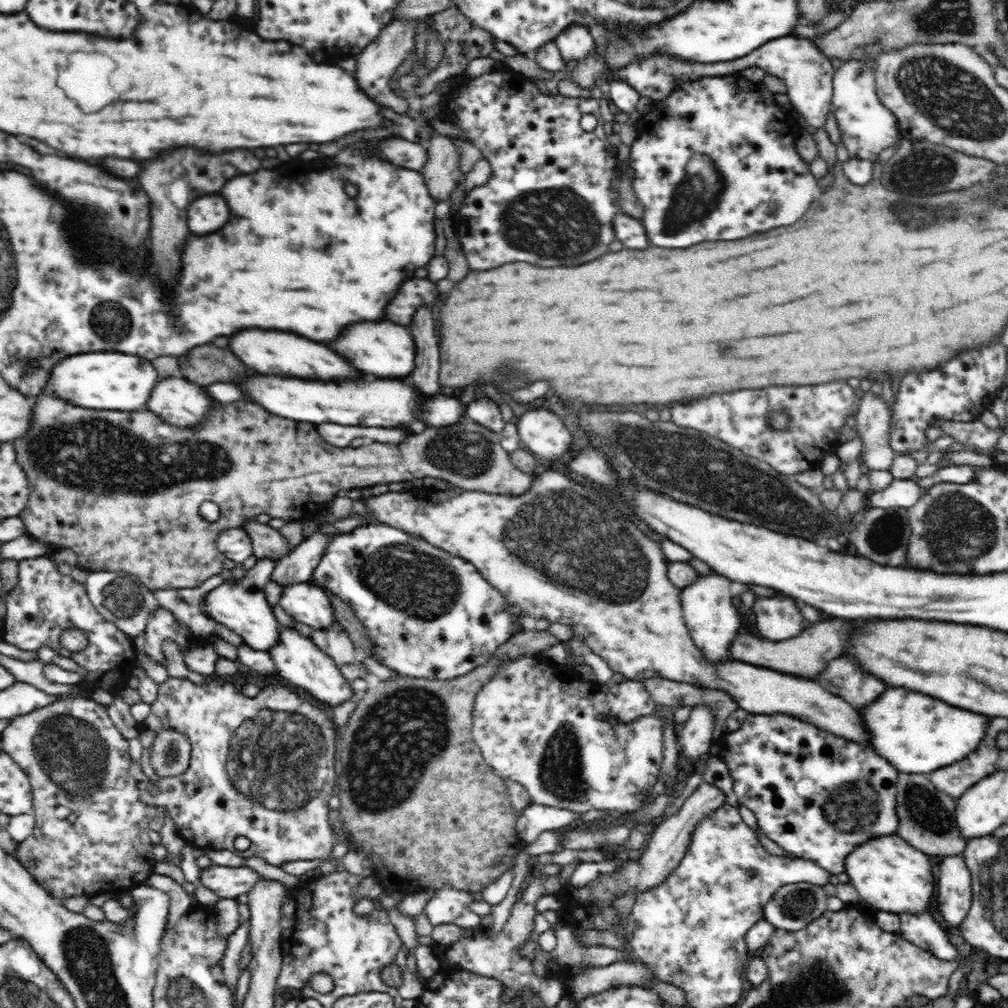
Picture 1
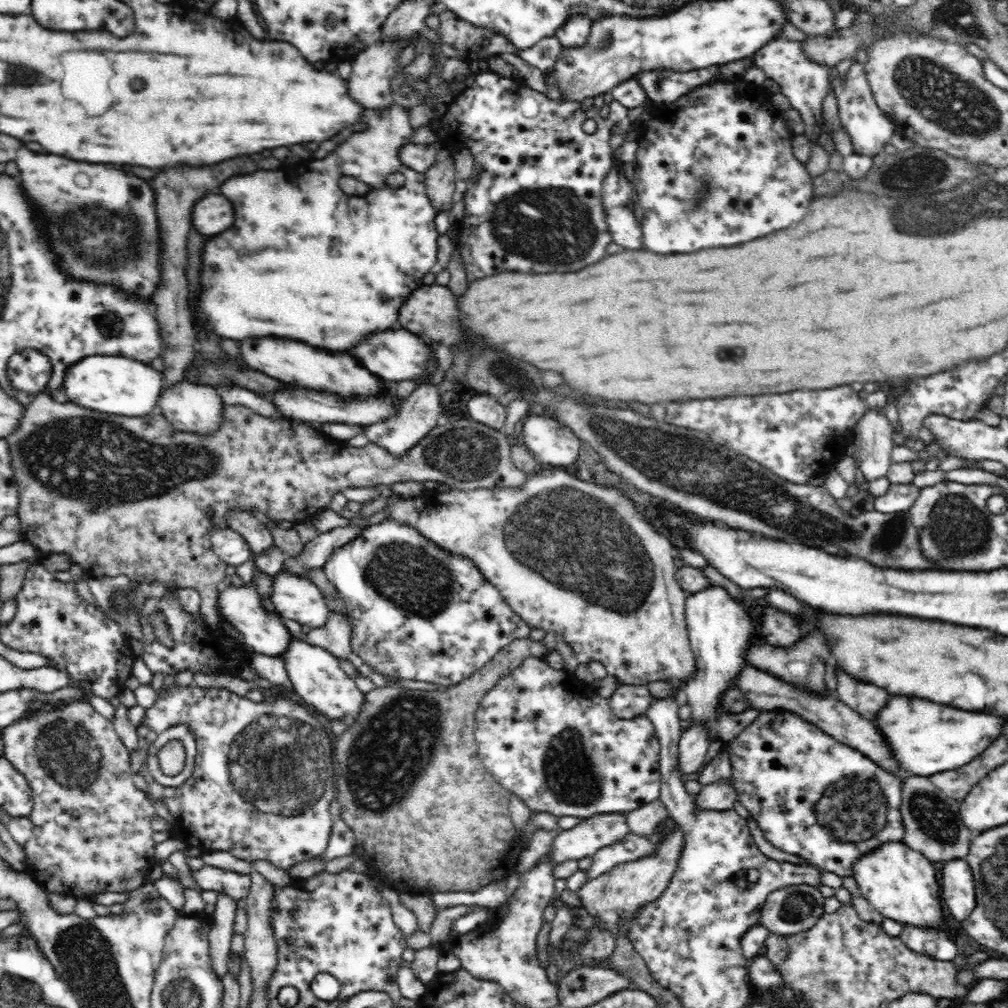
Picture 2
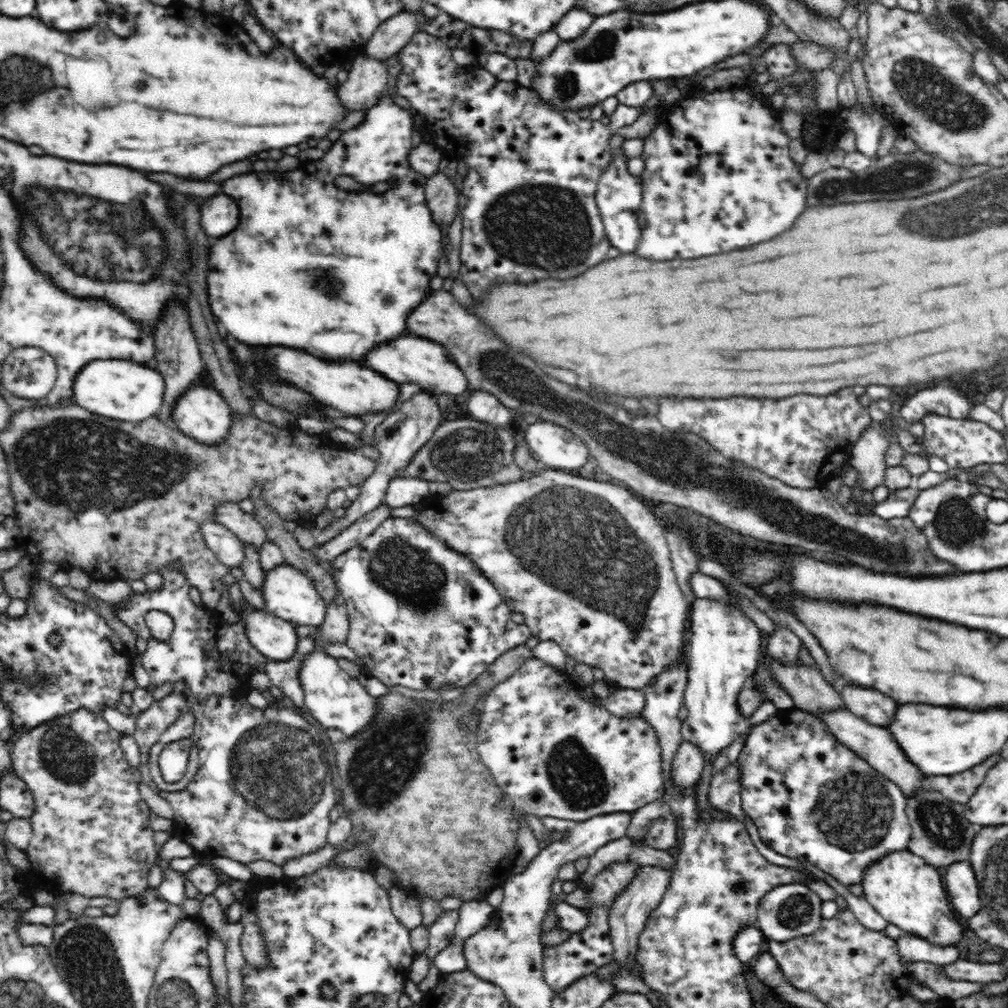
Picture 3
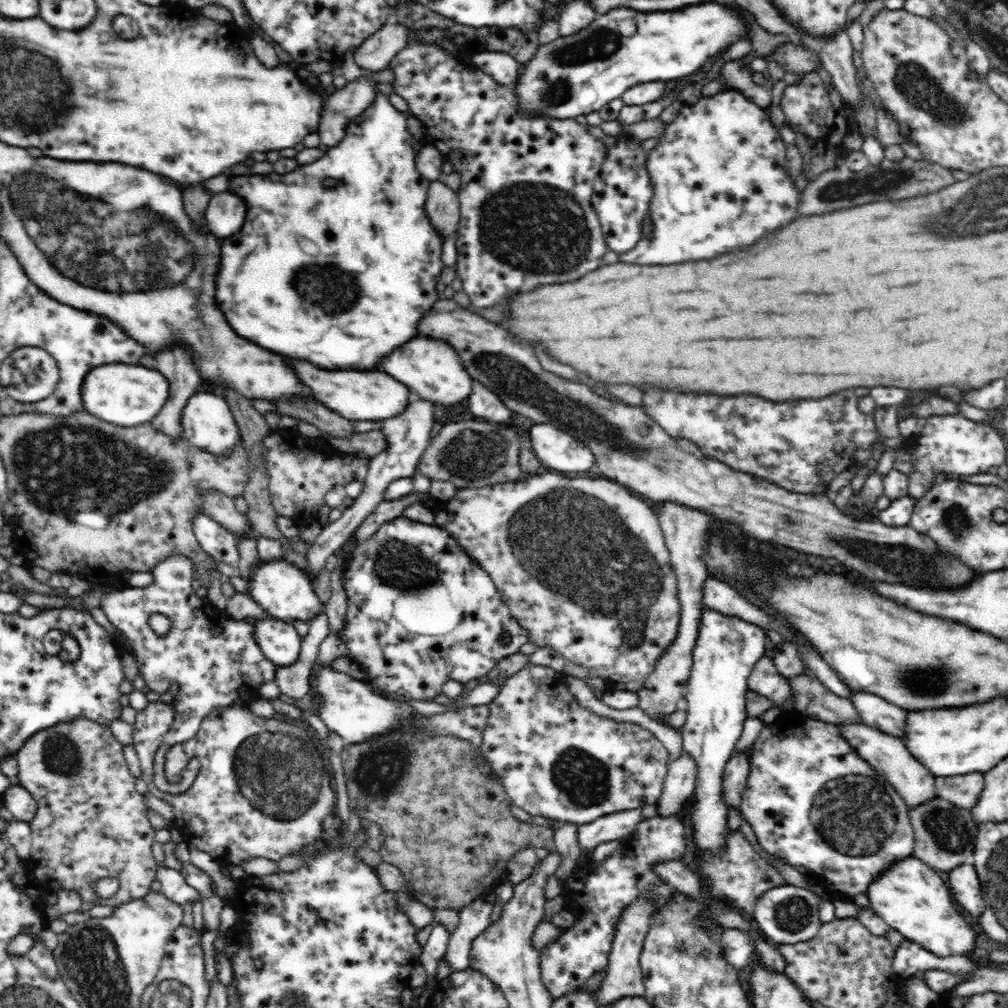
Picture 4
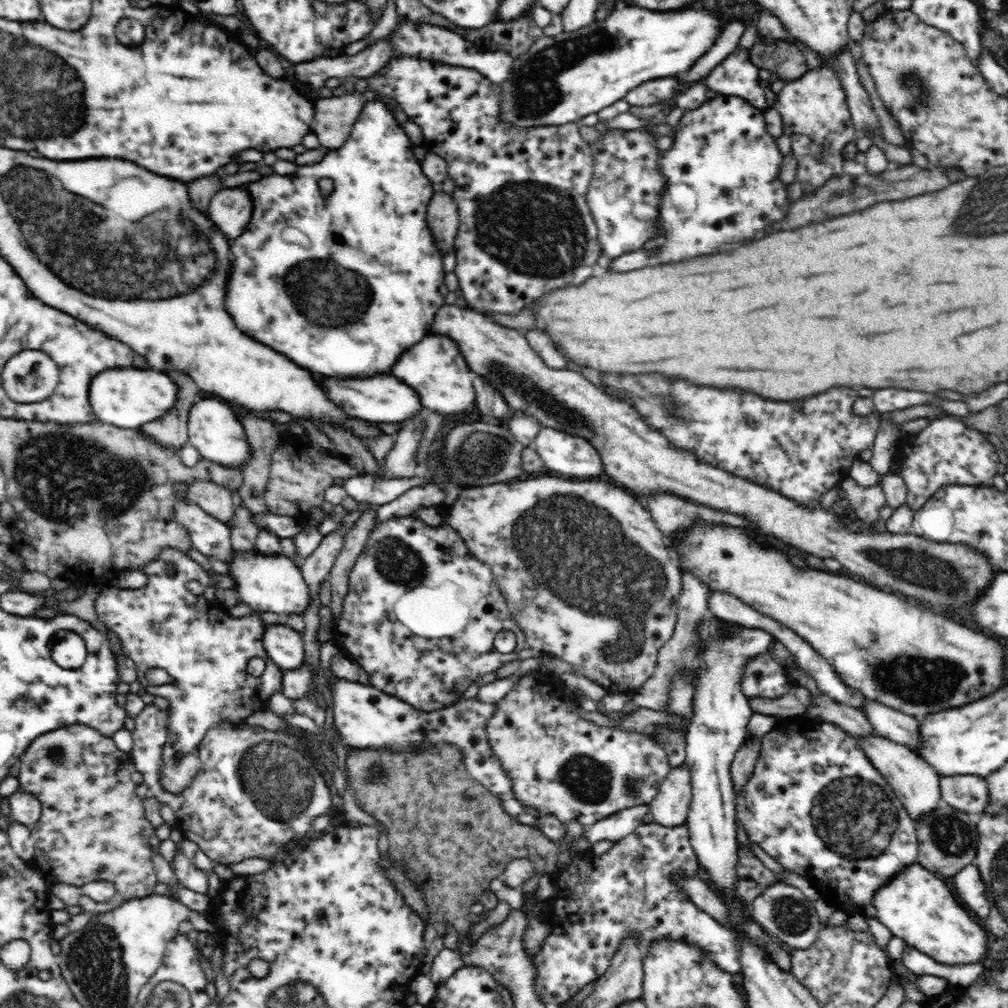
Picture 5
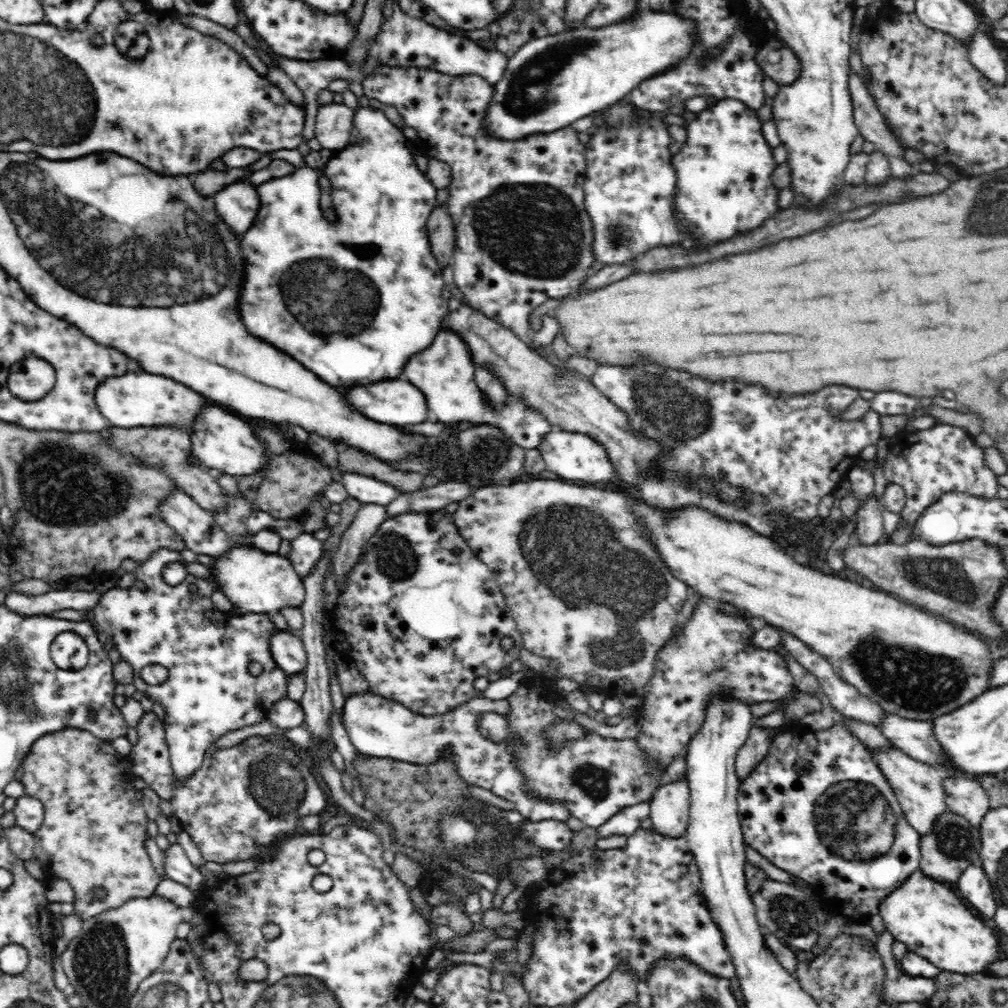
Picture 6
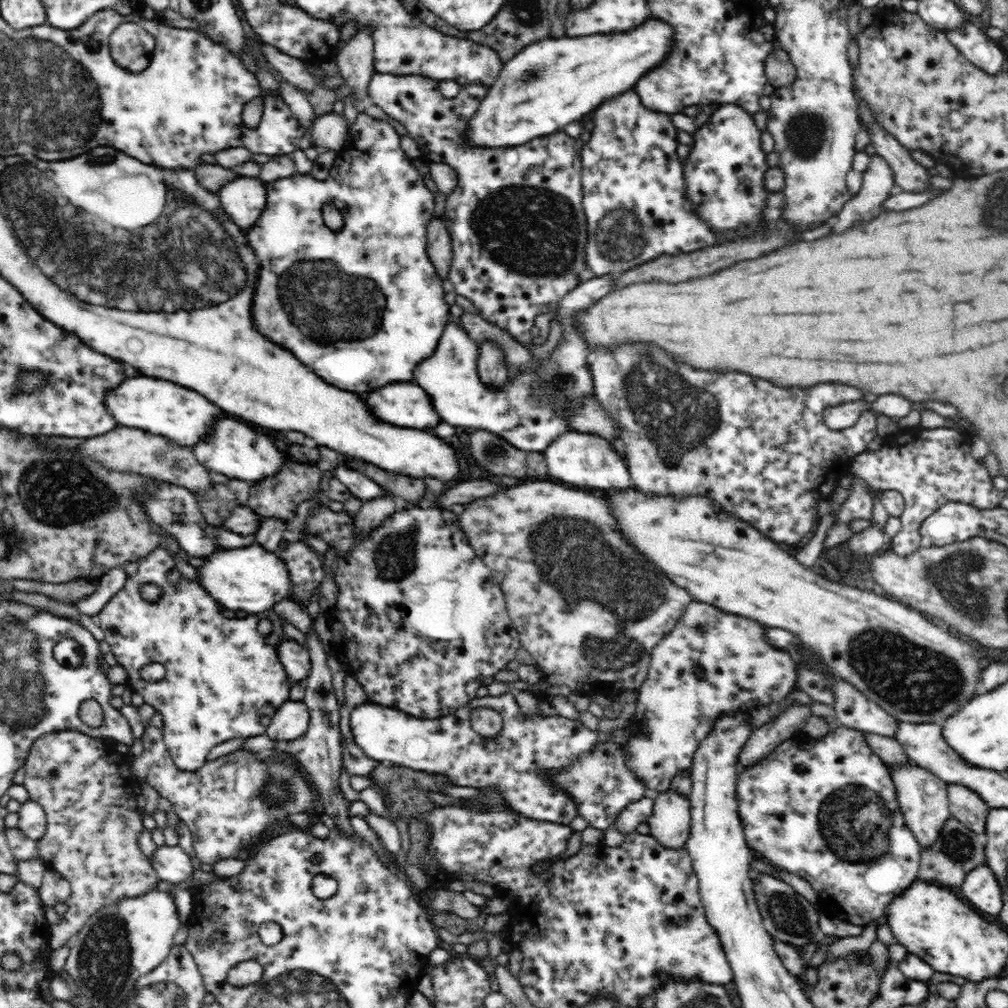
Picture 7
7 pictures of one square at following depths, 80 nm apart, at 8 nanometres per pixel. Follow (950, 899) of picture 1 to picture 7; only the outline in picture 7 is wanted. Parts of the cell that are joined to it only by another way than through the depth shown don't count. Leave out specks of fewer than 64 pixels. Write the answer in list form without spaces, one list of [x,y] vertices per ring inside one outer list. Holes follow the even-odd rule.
[[[981,865],[974,871],[968,872],[964,882],[960,884],[960,890],[978,911],[1000,914],[1004,904],[1002,887],[988,866]]]

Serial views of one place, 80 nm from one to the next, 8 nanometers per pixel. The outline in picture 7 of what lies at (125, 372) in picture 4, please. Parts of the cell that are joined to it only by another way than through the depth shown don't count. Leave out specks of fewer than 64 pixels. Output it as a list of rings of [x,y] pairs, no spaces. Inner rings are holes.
[[[142,374],[136,377],[125,377],[120,386],[114,391],[109,391],[104,403],[106,403],[106,412],[116,419],[118,426],[142,429],[156,436],[163,436],[173,444],[189,446],[192,449],[196,446],[196,442],[200,442],[210,432],[210,428],[214,426],[218,418],[225,415],[230,416],[230,414],[224,414],[224,411],[218,406],[214,406],[210,400],[192,390],[176,386],[172,382],[158,380],[158,378],[146,378]]]

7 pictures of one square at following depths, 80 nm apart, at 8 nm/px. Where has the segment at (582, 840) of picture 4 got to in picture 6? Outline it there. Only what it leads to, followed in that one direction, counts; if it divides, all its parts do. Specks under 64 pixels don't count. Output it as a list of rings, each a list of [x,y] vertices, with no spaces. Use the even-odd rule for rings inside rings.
[[[649,801],[627,806],[616,813],[610,820],[604,822],[602,826],[596,828],[596,836],[598,836],[598,838],[615,837],[624,840],[633,832],[640,829],[640,822],[649,816]]]

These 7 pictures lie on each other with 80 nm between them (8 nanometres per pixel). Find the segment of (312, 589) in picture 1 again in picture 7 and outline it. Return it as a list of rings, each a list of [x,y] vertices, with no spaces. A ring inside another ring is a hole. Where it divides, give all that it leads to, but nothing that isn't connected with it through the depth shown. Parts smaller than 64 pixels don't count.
[[[256,544],[230,550],[216,550],[203,557],[203,561],[202,566],[197,568],[199,575],[196,581],[208,595],[212,596],[212,599],[218,605],[223,605],[224,609],[258,614],[272,610],[277,603],[281,603],[283,600],[294,601],[286,563],[277,557],[276,552],[267,551],[262,545]]]

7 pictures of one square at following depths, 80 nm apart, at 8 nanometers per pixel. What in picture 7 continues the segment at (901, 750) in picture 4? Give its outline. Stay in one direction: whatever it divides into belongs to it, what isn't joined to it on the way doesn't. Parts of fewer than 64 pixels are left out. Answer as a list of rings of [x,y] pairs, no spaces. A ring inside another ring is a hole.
[[[888,764],[892,781],[896,787],[897,799],[903,813],[906,826],[913,832],[921,848],[928,848],[940,836],[946,820],[950,818],[949,800],[947,797],[947,784],[933,772],[916,764],[893,766]]]

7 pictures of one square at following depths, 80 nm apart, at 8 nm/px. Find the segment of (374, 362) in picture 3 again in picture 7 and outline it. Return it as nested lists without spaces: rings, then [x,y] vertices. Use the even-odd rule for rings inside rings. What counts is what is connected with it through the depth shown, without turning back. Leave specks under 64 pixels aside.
[[[614,274],[592,276],[565,294],[554,310],[558,324],[562,326],[562,338],[550,352],[550,358],[536,358],[535,369],[509,378],[508,384],[500,390],[493,390],[480,381],[478,345],[455,319],[445,323],[434,354],[416,366],[416,384],[428,390],[436,412],[446,424],[486,430],[501,436],[518,450],[544,453],[556,438],[572,431],[566,415],[568,408],[578,406],[582,400],[586,400],[586,396],[595,394],[591,362],[588,362],[588,358],[593,356],[592,350],[576,329],[576,316],[604,298],[616,278]]]

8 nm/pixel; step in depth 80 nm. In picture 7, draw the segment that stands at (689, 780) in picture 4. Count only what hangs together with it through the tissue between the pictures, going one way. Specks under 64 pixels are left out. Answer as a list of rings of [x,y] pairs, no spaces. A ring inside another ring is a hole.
[[[670,789],[653,795],[649,834],[666,848],[685,848],[691,828],[689,799]]]

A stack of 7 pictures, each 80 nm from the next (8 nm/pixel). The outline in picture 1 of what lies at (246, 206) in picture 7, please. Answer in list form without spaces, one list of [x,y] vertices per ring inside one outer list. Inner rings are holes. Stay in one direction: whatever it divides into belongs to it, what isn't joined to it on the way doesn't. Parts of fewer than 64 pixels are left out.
[[[204,196],[188,204],[188,226],[194,234],[216,232],[224,228],[230,218],[228,203],[220,196]]]

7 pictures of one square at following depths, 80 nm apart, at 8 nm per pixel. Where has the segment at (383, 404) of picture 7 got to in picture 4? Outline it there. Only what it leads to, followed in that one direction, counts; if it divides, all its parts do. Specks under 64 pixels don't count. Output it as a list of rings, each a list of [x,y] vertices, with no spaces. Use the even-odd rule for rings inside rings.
[[[286,358],[286,362],[296,370],[302,383],[314,392],[314,396],[320,402],[324,402],[328,408],[336,410],[340,416],[344,416],[348,420],[384,421],[394,418],[394,416],[402,414],[402,410],[406,410],[410,390],[384,372],[354,372],[354,370],[336,370],[336,372],[330,370],[328,372],[328,370],[320,370],[304,360]]]

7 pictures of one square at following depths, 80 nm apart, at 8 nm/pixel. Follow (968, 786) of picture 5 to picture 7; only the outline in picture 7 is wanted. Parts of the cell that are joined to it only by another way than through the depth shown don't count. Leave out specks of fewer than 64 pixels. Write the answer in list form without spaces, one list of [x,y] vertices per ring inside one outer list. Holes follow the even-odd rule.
[[[948,784],[947,797],[951,816],[976,834],[985,832],[986,818],[991,808],[976,792],[959,784]]]

